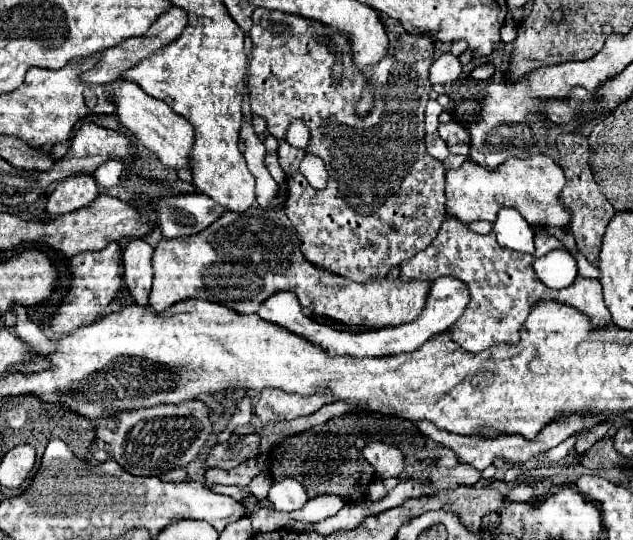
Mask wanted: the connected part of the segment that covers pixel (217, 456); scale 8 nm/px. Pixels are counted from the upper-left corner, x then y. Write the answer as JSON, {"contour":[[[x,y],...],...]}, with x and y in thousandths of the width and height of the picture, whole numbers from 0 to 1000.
{"contour":[[[406,802],[365,806],[365,813],[359,820],[340,824],[327,839],[327,865],[368,869],[378,857],[409,843],[409,817],[412,817],[412,809]]]}

